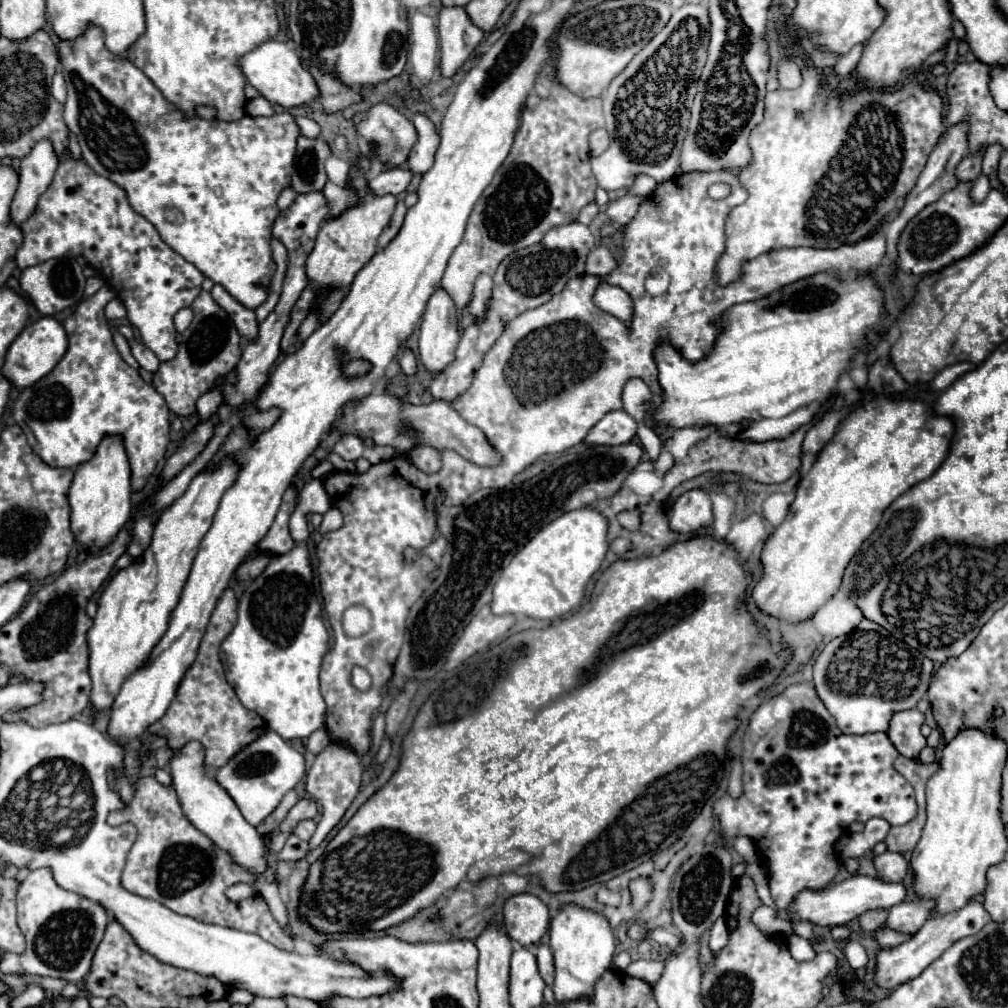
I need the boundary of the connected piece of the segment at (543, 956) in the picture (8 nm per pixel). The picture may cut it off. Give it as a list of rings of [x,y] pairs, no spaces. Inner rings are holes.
[[[540,945],[536,949],[536,961],[538,961],[538,971],[540,971],[544,983],[552,985],[552,981],[554,981],[554,959],[552,959],[552,951],[548,945]]]

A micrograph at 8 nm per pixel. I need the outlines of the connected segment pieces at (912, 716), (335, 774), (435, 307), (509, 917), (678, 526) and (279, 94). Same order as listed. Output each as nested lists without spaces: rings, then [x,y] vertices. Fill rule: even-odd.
[[[918,709],[900,711],[898,715],[894,715],[886,735],[890,737],[892,745],[898,749],[900,755],[918,759],[920,751],[926,747],[926,737],[922,737],[920,733],[922,723],[924,723],[924,713],[920,713]]]
[[[330,743],[316,757],[314,765],[310,767],[310,771],[306,775],[306,785],[304,785],[304,791],[322,805],[322,815],[320,815],[318,829],[308,841],[310,851],[316,849],[326,839],[326,835],[336,827],[336,823],[342,819],[344,811],[350,807],[352,799],[358,795],[360,785],[362,785],[362,763],[360,763],[360,757],[352,749],[348,749],[340,743]]]
[[[436,289],[426,305],[420,327],[420,361],[432,377],[454,363],[458,341],[454,301],[446,291]]]
[[[520,893],[504,903],[504,929],[512,941],[528,947],[548,931],[548,907],[534,895]]]
[[[702,489],[684,493],[670,511],[670,529],[674,533],[696,533],[712,525],[712,501]]]
[[[270,39],[262,43],[258,49],[250,51],[240,59],[240,67],[246,75],[246,79],[260,91],[262,97],[266,97],[270,103],[278,103],[286,109],[300,107],[306,103],[312,103],[314,99],[320,97],[320,89],[310,75],[310,71],[302,65],[302,59],[282,41]]]

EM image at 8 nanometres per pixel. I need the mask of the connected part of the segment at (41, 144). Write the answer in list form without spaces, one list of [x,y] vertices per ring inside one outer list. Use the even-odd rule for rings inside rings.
[[[48,139],[38,141],[34,149],[22,159],[20,183],[12,201],[14,223],[20,225],[30,217],[30,211],[34,211],[42,191],[46,191],[50,185],[58,163],[58,155],[54,155],[54,147]]]

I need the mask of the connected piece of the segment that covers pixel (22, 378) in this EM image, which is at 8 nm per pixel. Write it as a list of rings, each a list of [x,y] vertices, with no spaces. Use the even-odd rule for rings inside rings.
[[[40,317],[36,323],[28,325],[10,345],[4,363],[4,375],[12,381],[12,385],[20,389],[30,387],[56,367],[56,363],[64,357],[66,349],[68,349],[68,335],[64,327],[54,317]]]

